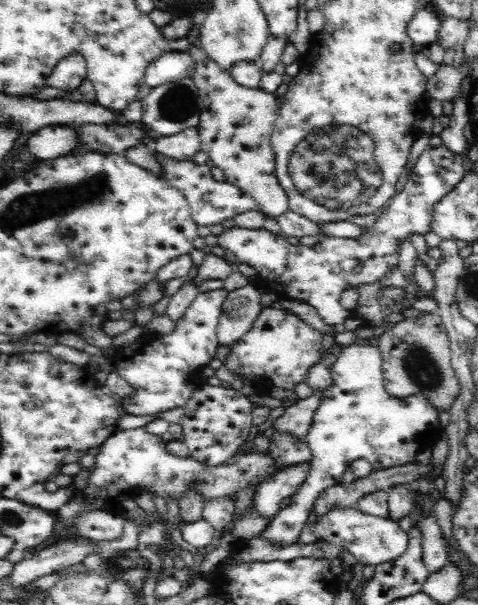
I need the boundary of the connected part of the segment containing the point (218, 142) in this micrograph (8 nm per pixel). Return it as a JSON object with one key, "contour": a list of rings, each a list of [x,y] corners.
{"contour":[[[192,47],[189,53],[197,62],[193,82],[197,85],[202,108],[198,124],[200,150],[223,170],[224,180],[241,189],[261,205],[266,216],[278,217],[288,211],[288,198],[274,175],[275,159],[270,138],[276,121],[279,97],[259,88],[247,88],[211,59],[203,48]]]}

